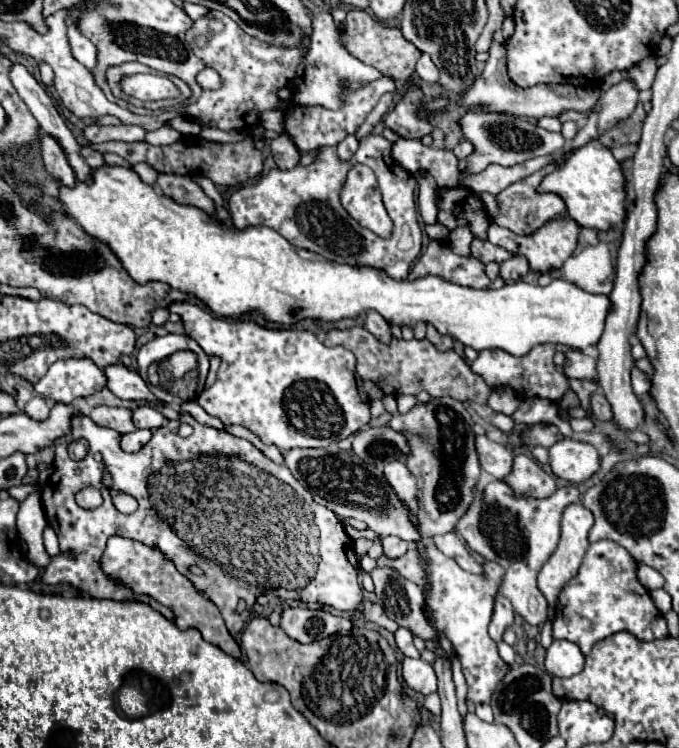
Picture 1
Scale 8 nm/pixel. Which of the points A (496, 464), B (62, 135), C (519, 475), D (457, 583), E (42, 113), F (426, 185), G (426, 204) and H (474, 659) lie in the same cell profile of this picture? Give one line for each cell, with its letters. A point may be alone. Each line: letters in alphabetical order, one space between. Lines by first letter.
A
B E
C
D H
F G

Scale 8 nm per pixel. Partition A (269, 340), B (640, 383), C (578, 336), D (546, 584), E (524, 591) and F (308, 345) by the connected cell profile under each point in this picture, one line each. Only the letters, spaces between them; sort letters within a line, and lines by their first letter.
A F
B
C
D
E

